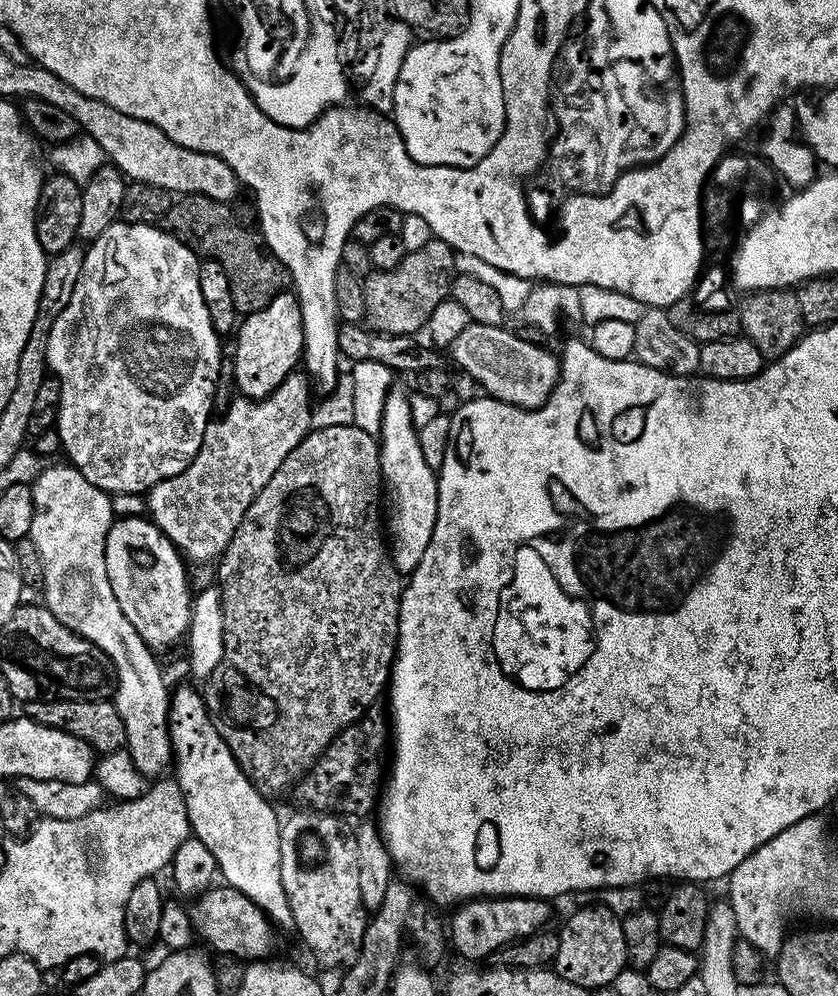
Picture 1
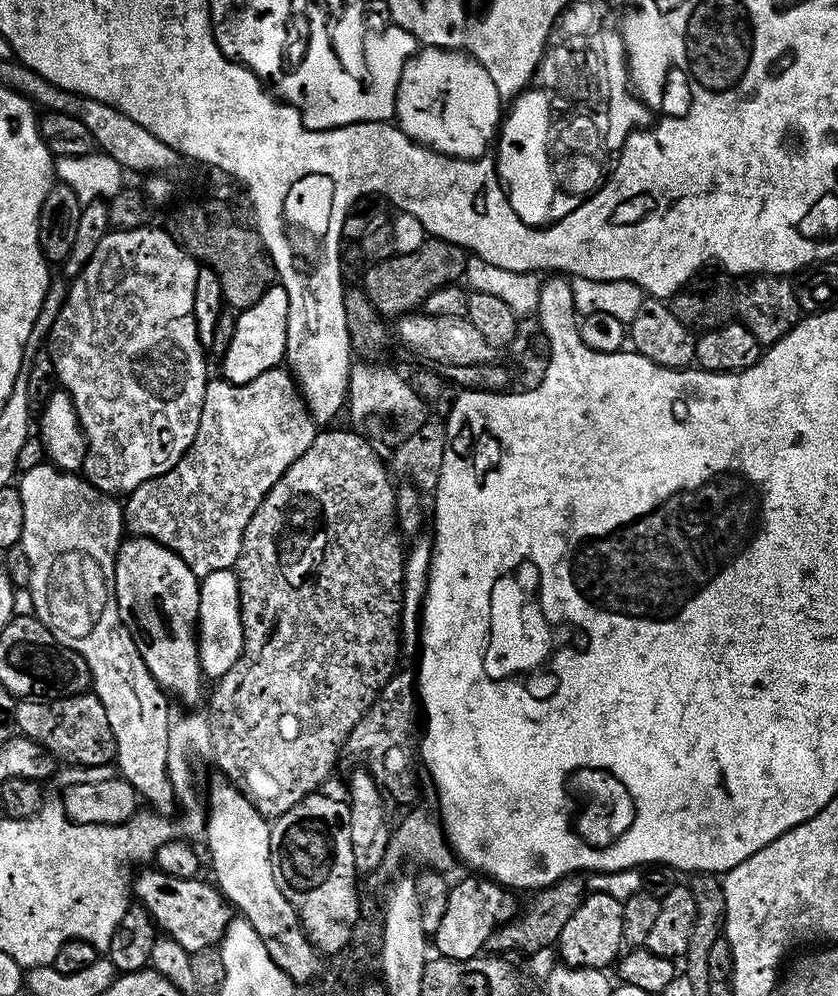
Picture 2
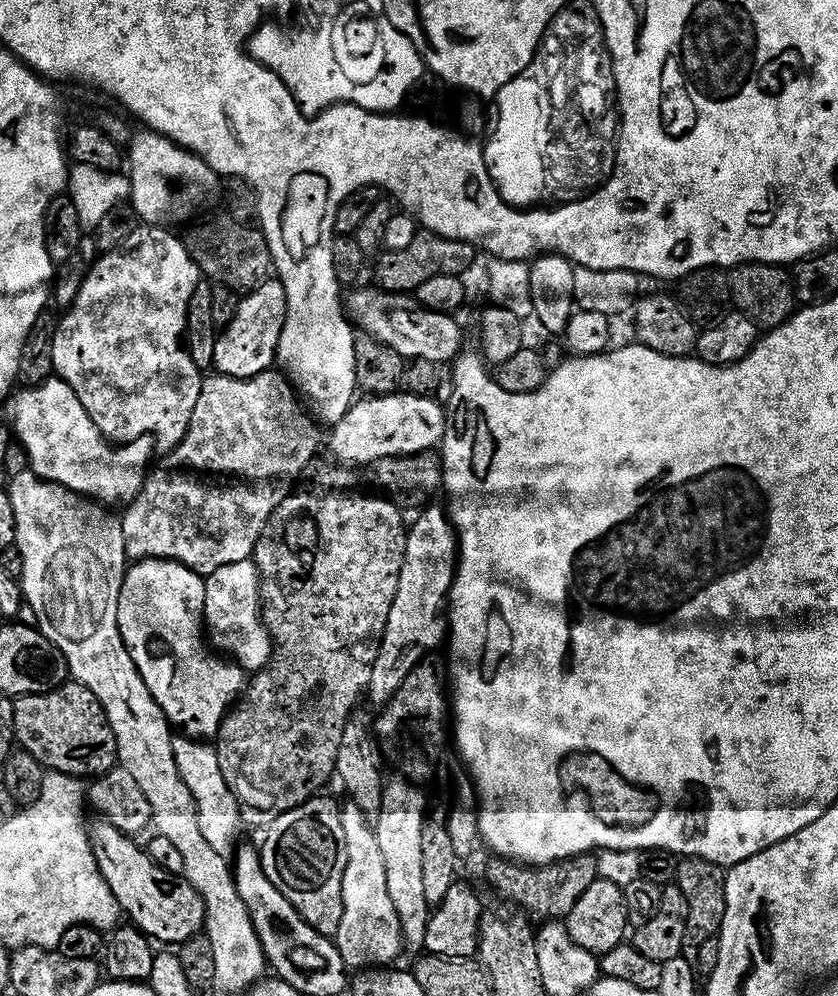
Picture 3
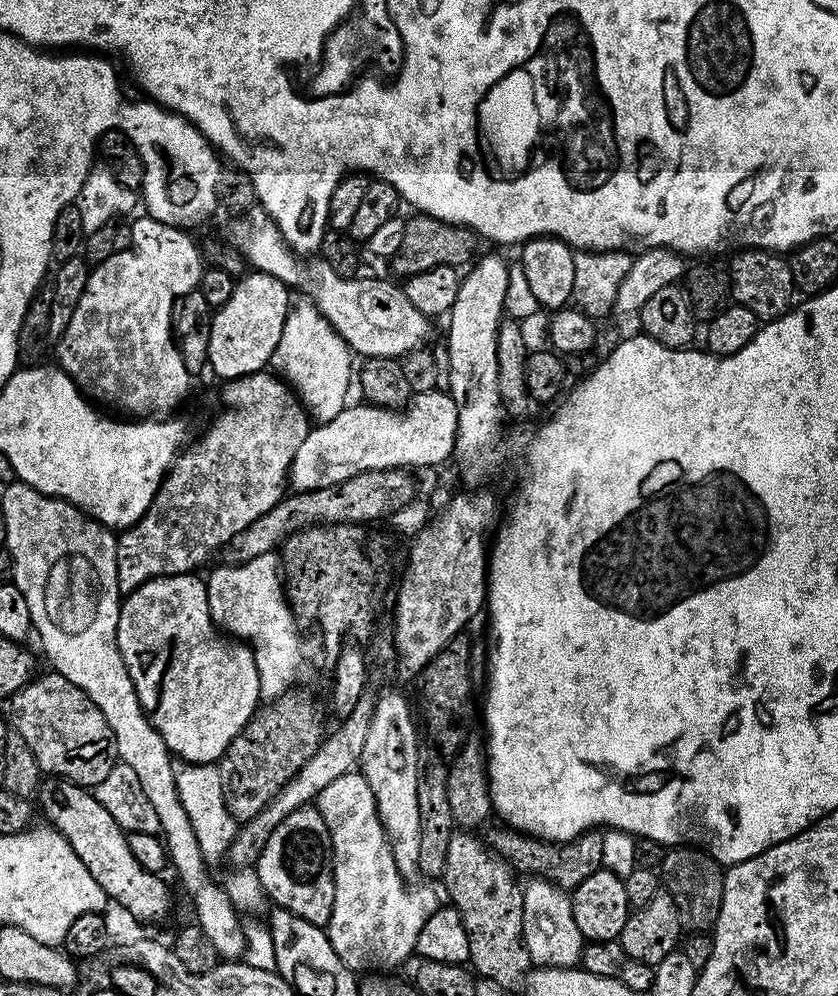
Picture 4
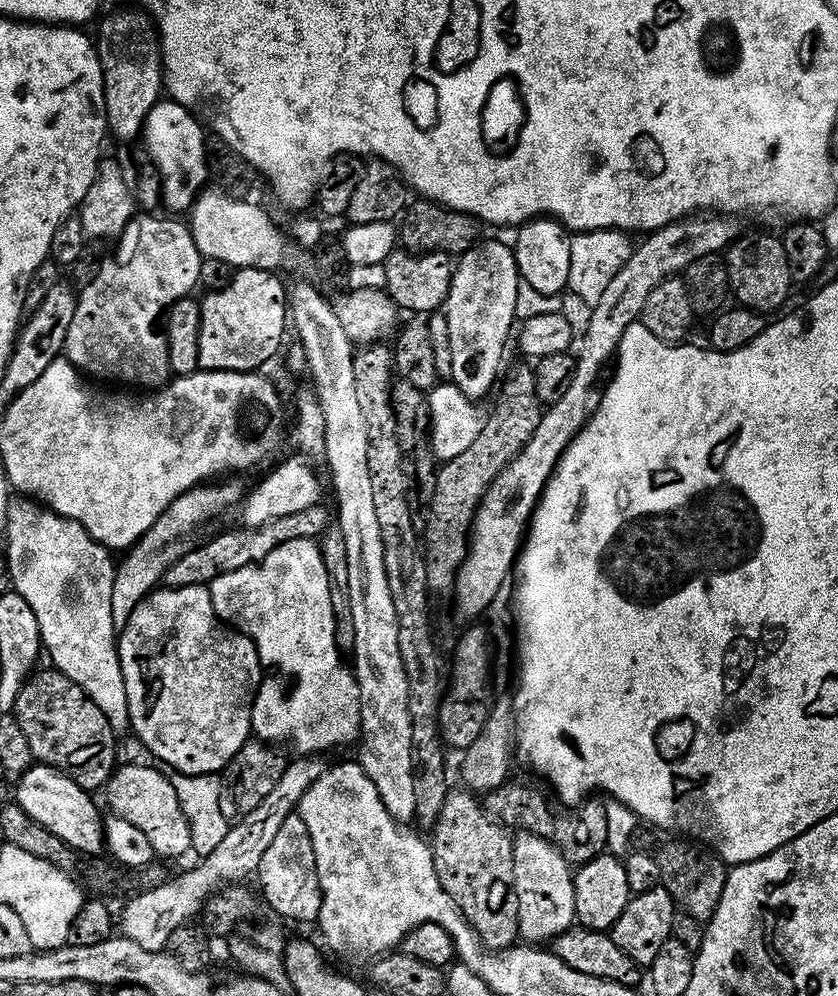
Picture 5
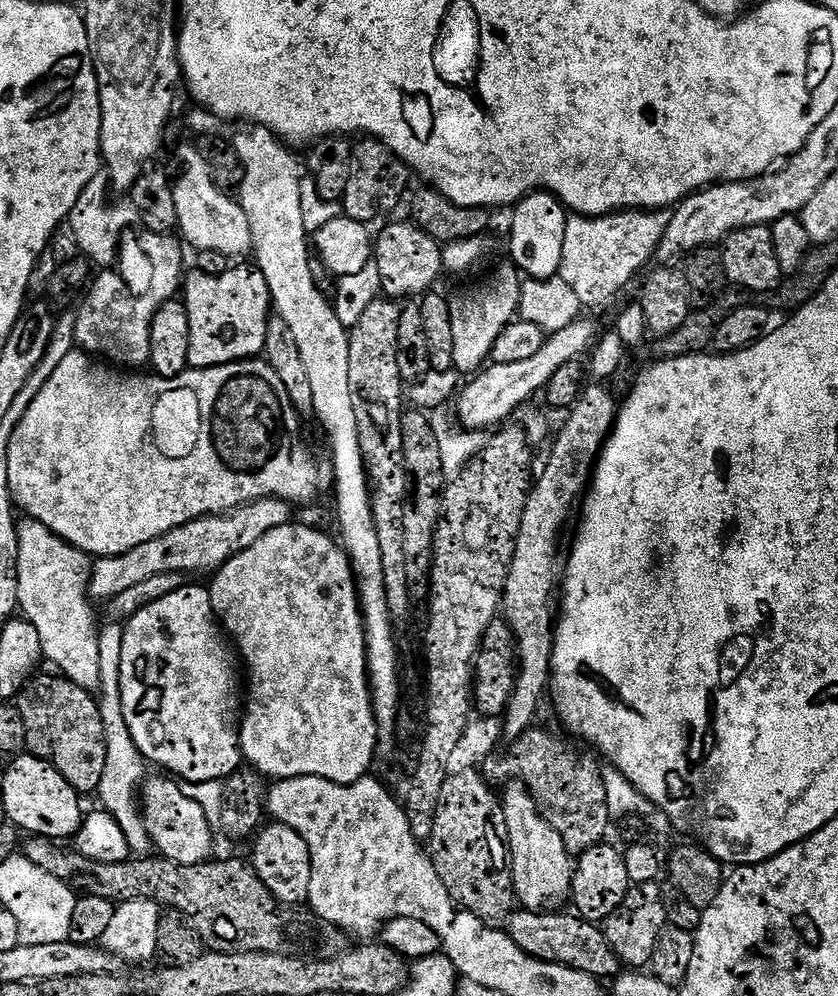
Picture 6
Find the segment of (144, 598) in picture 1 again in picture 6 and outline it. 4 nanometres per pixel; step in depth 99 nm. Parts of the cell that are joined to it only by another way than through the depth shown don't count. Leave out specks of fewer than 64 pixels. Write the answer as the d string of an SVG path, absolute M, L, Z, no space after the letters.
M185 583L183 588L128 617L122 638L120 689L130 738L134 738L134 746L149 765L157 764L157 769L190 783L224 782L241 767L242 668L216 619L212 593L207 587Z

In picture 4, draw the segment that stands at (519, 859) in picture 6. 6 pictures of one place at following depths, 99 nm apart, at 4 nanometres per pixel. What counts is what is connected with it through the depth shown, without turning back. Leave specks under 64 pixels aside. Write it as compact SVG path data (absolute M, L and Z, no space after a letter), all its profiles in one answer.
M539 878L524 888L524 941L533 965L541 968L576 968L583 961L586 941L574 922L571 895L549 880Z

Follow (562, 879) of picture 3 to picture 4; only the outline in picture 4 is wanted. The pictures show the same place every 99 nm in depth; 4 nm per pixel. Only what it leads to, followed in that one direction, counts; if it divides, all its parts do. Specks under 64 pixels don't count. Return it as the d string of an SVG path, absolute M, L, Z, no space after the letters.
M499 827L489 830L486 843L521 877L549 880L557 888L574 890L582 886L586 878L594 878L594 874L598 874L604 868L602 862L604 838L599 831L587 832L585 836L579 836L571 844L553 844L547 840L538 840L526 832L518 832L515 828Z

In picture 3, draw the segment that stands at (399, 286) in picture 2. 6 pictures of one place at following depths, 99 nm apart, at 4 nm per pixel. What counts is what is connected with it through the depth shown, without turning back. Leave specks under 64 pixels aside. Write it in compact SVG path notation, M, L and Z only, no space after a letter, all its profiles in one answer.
M421 231L414 238L414 242L406 250L385 251L375 261L375 283L383 291L414 294L422 286L422 282L430 282L430 278L439 276L463 277L476 264L478 249L474 244L467 244L461 240L451 240L440 236L437 232Z

